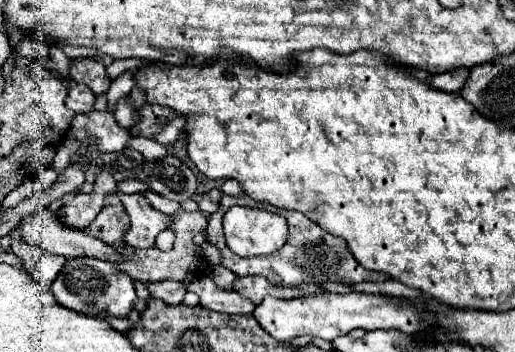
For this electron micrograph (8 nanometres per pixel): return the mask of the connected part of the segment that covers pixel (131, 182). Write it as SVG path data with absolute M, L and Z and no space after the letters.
M128 179L117 183L118 190L124 194L134 194L134 192L148 192L150 188L138 179Z

